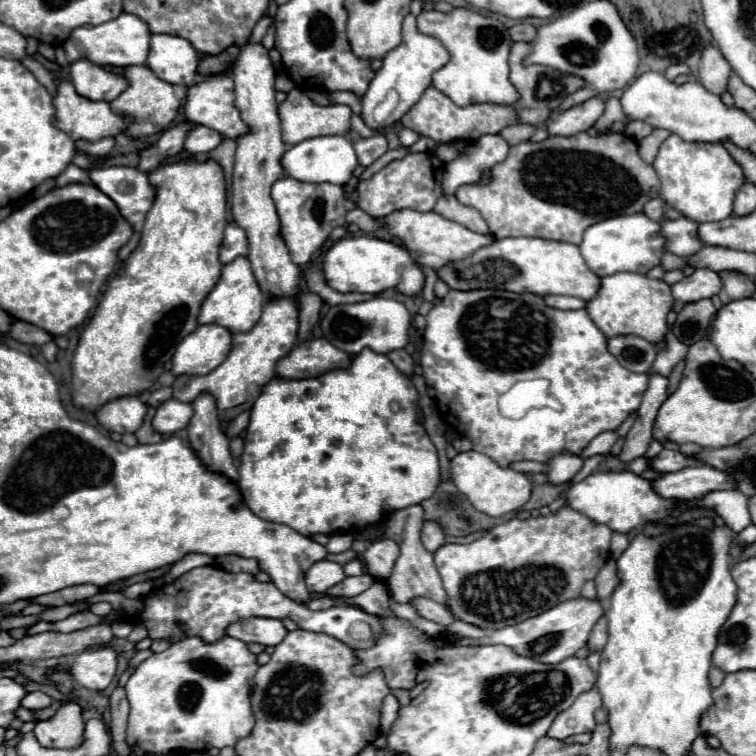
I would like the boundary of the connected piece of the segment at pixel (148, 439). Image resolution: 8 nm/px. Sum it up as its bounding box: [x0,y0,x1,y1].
[134,407,162,443]

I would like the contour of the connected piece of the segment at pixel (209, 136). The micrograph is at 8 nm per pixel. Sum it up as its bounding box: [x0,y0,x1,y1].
[184,125,222,155]

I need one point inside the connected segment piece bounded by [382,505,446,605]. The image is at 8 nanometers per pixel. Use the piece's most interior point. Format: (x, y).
(414, 575)

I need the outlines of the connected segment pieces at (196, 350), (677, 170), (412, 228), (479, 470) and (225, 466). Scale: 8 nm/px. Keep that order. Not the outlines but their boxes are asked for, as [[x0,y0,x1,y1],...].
[[172,325,232,375],[652,133,746,223],[346,209,492,269],[450,451,532,517],[188,393,238,483]]

